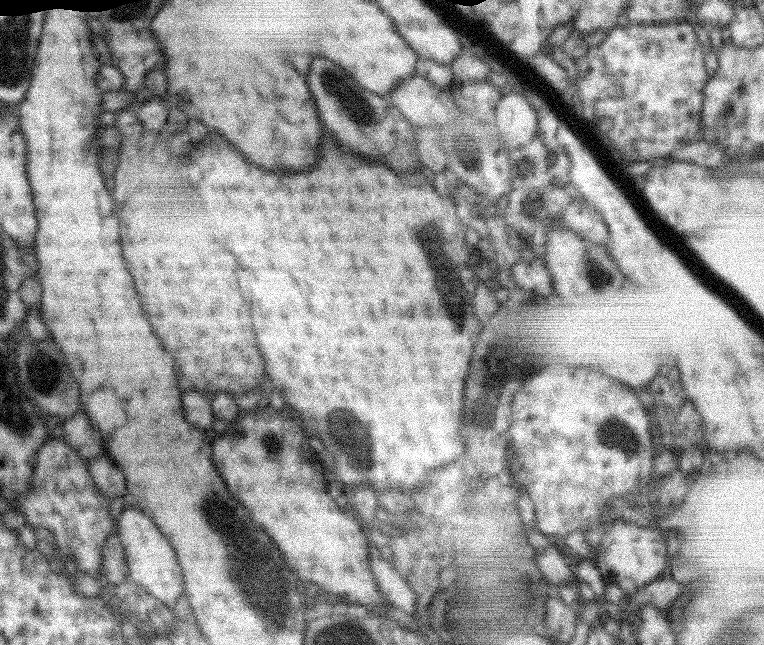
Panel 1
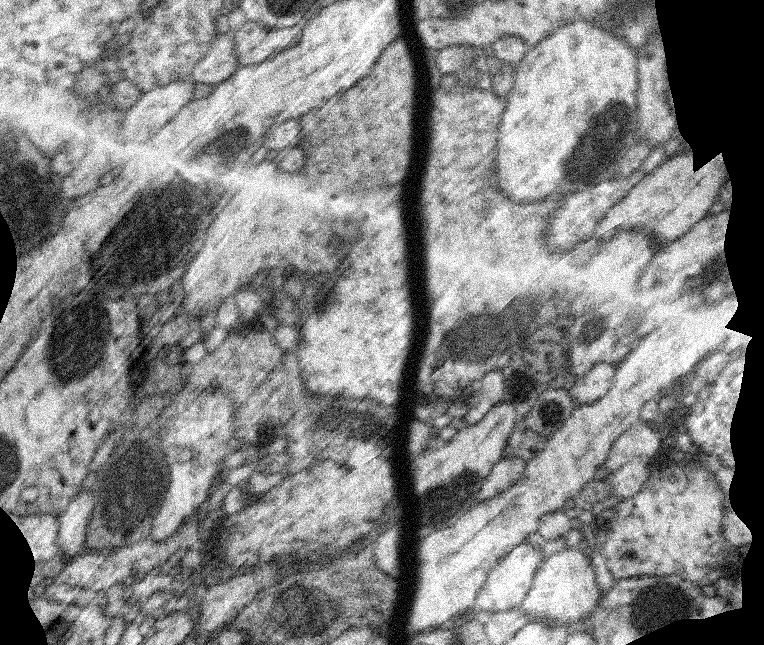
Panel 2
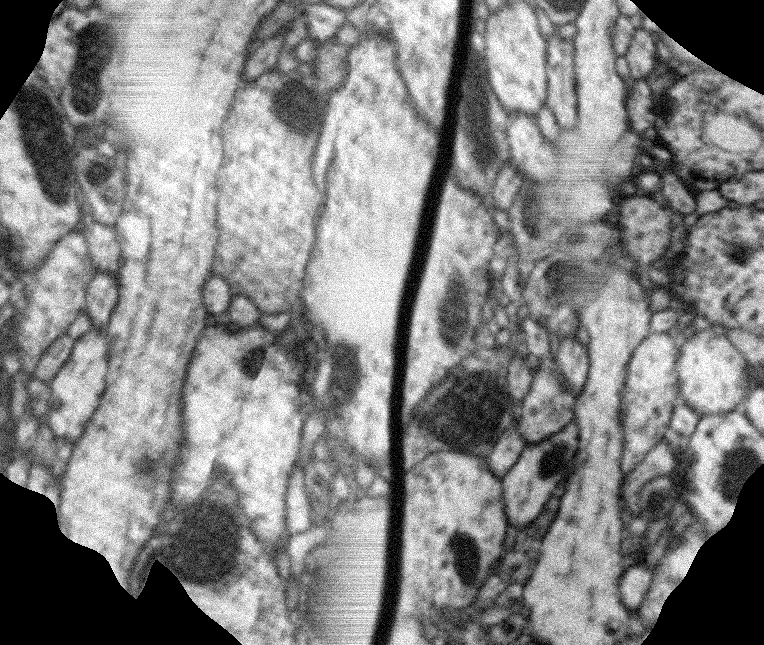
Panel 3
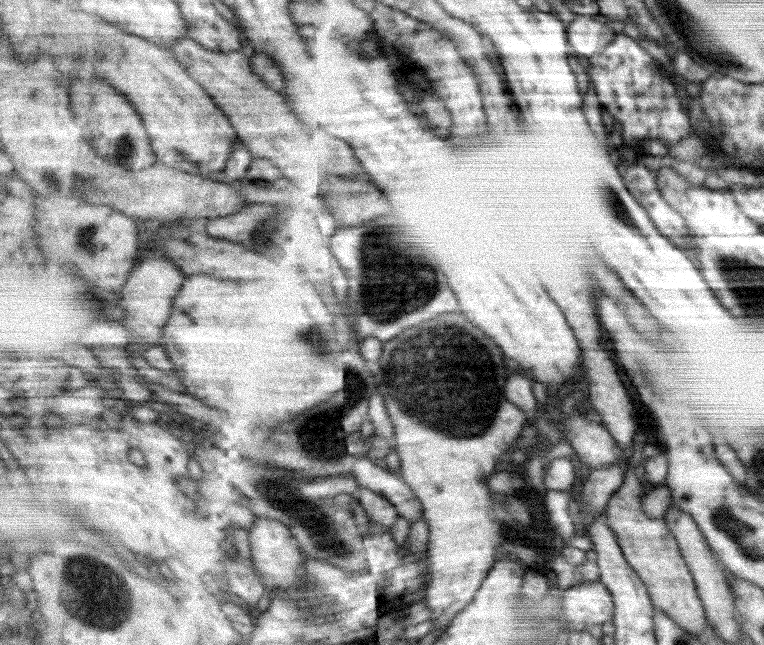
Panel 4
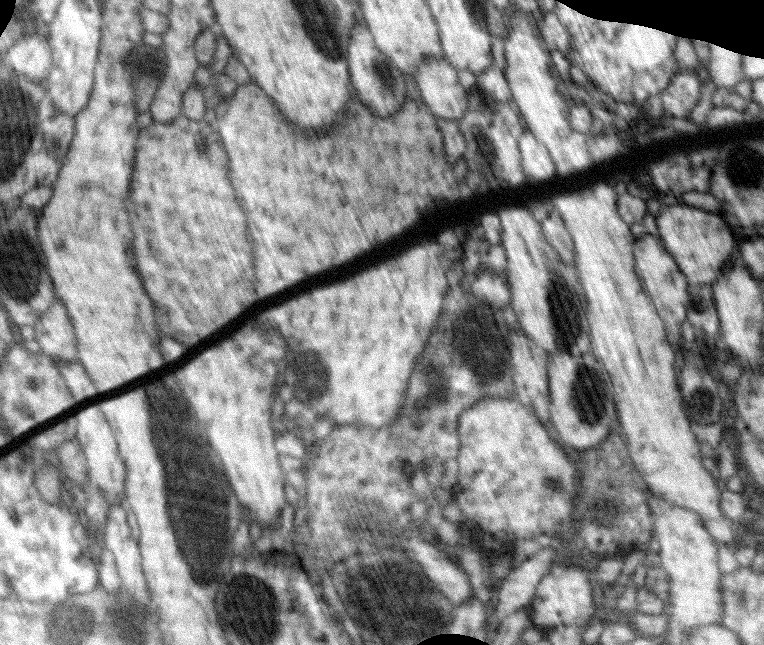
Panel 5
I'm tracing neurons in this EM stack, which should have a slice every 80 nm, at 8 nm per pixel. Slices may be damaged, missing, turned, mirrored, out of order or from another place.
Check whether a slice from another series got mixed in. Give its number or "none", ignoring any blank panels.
4

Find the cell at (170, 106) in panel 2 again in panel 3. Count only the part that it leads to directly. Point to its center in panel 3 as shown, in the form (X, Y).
(78, 384)

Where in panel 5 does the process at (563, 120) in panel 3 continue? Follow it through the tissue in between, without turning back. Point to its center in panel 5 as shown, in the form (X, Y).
(466, 37)

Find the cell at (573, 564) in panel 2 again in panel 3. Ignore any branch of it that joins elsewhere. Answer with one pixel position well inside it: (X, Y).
(711, 375)

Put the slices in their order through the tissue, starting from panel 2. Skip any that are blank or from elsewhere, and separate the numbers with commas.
2, 5, 1, 3

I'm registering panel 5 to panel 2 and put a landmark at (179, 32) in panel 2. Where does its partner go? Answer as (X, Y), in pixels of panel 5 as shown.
(34, 402)

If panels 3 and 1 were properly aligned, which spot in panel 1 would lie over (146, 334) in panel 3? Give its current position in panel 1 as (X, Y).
(173, 488)

